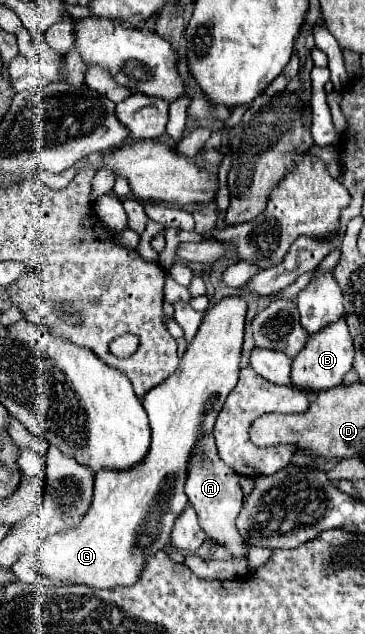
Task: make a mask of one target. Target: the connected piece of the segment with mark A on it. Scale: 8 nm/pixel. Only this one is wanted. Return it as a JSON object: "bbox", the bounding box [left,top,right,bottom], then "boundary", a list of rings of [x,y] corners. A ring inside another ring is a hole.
{"bbox":[185,435,251,559],"boundary":[[[213,435],[201,437],[199,447],[195,447],[195,451],[191,455],[185,493],[189,497],[189,503],[193,505],[193,509],[199,515],[199,523],[201,523],[203,531],[209,537],[215,537],[231,553],[231,557],[235,557],[235,559],[237,557],[247,557],[247,551],[249,551],[251,545],[247,543],[247,539],[243,539],[243,535],[239,535],[239,531],[235,531],[235,519],[237,519],[237,515],[241,511],[241,505],[243,505],[239,475],[235,471],[231,471],[231,467],[227,467],[219,459]]]}

